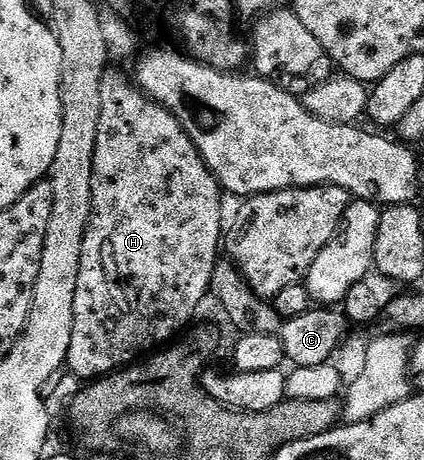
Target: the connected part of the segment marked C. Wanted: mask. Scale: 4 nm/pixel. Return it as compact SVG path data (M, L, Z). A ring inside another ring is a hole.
M228 259L218 260L213 272L212 288L217 289L217 297L221 300L221 305L225 308L225 313L229 316L229 321L235 328L241 329L242 334L246 333L271 333L275 334L283 343L286 358L296 368L319 367L328 365L334 360L337 348L341 345L341 340L345 337L345 325L347 318L344 312L334 311L329 307L311 307L303 315L298 317L286 317L280 323L279 314L268 300L262 299L246 285L244 278L237 271L236 265Z

